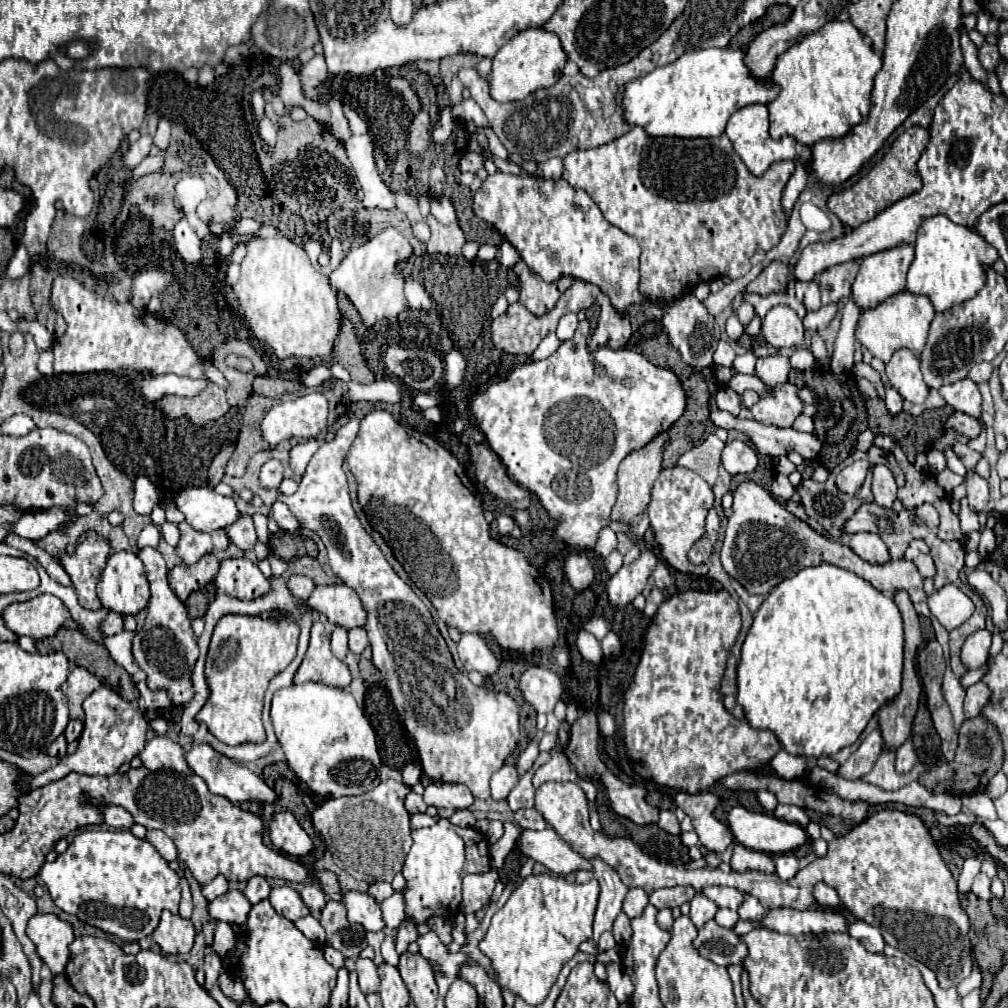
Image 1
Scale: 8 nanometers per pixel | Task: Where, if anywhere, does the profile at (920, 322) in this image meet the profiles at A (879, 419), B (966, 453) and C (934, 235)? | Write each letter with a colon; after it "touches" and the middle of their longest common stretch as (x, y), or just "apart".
A: apart
B: apart
C: touches (922, 296)

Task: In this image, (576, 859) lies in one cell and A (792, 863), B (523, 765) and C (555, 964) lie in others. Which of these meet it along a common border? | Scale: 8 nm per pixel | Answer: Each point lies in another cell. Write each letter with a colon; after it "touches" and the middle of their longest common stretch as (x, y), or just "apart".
A: apart
B: apart
C: touches (554, 874)

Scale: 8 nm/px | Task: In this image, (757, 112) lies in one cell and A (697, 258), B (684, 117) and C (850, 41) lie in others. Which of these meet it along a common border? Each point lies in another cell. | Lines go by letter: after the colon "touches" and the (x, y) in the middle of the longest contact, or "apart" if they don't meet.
A: touches (744, 162)
B: touches (740, 109)
C: touches (770, 134)

